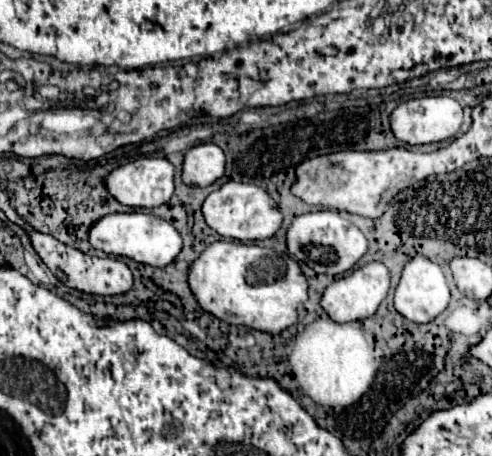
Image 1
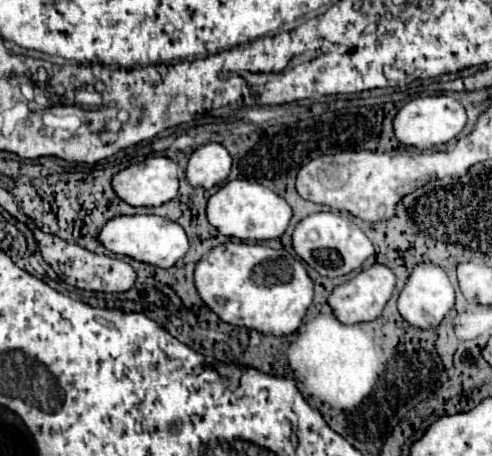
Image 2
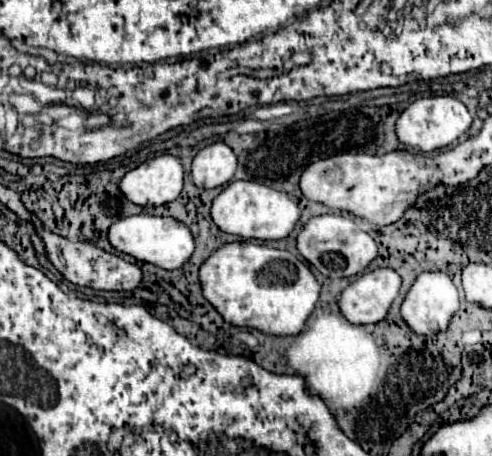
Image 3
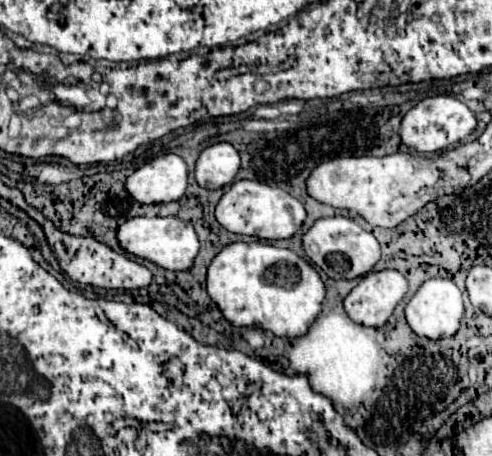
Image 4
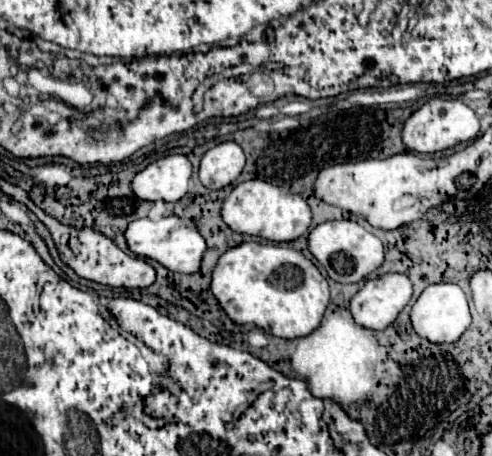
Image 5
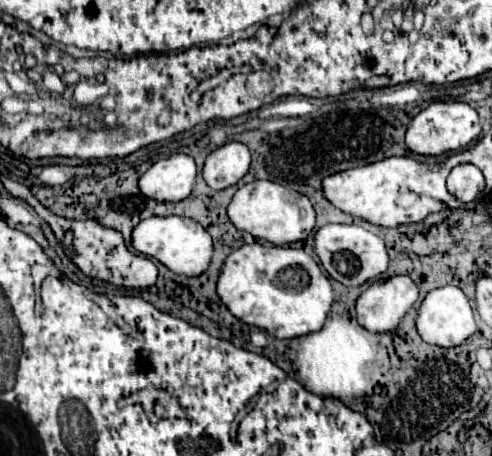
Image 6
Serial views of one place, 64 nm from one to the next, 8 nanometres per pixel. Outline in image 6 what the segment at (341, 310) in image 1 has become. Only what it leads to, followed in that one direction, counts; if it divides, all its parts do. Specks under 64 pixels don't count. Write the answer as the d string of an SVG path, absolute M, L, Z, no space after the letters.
M390 276L372 282L356 300L358 324L370 332L390 332L418 298L418 288L408 276Z

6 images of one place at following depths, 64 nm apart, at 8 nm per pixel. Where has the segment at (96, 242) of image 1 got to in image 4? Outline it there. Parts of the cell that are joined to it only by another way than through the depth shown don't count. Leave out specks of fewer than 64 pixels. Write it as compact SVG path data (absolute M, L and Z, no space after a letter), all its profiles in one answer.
M136 216L136 218L130 218L118 226L116 238L118 238L118 244L126 252L134 254L136 258L150 260L166 270L188 270L198 254L198 248L200 248L200 242L198 242L194 228L190 224L186 224L184 220L174 218L174 216L166 216L166 218Z

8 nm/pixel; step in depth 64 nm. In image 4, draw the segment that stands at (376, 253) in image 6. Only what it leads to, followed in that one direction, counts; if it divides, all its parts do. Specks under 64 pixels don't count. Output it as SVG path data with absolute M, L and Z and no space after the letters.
M346 216L316 220L302 236L302 248L304 248L304 254L310 258L310 262L316 264L322 272L326 272L328 278L334 278L334 280L364 276L380 260L380 246L376 238Z

